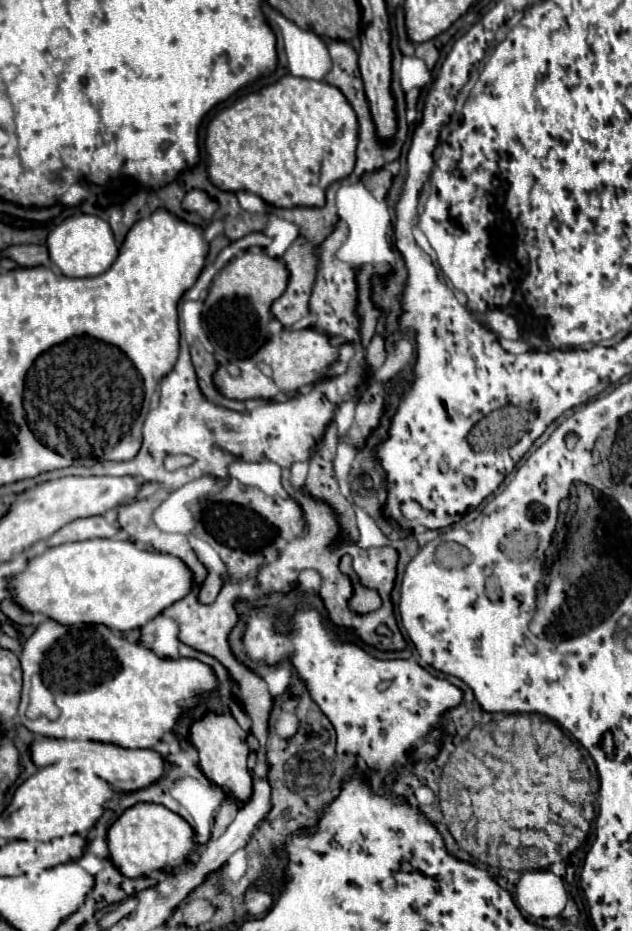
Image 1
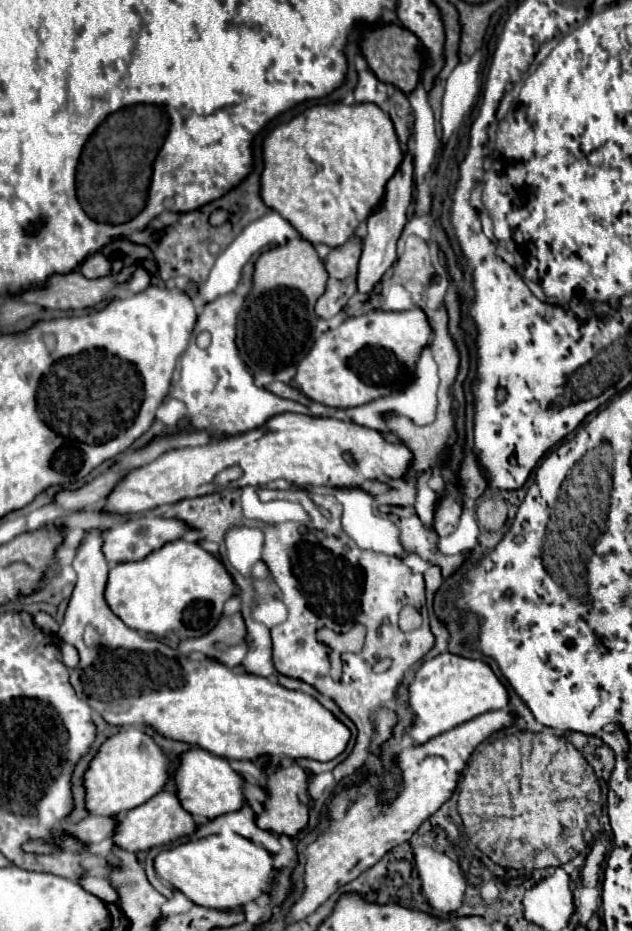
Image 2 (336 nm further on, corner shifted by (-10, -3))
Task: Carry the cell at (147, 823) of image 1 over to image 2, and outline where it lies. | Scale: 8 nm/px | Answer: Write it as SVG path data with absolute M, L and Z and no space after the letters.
M211 835L195 841L181 843L177 847L171 847L167 851L161 851L155 861L155 871L161 877L161 881L171 883L175 889L179 889L187 899L191 899L197 905L213 907L213 909L239 909L243 903L257 899L261 893L267 891L267 881L273 871L271 865L271 853L255 843L251 843L245 837L239 835Z

